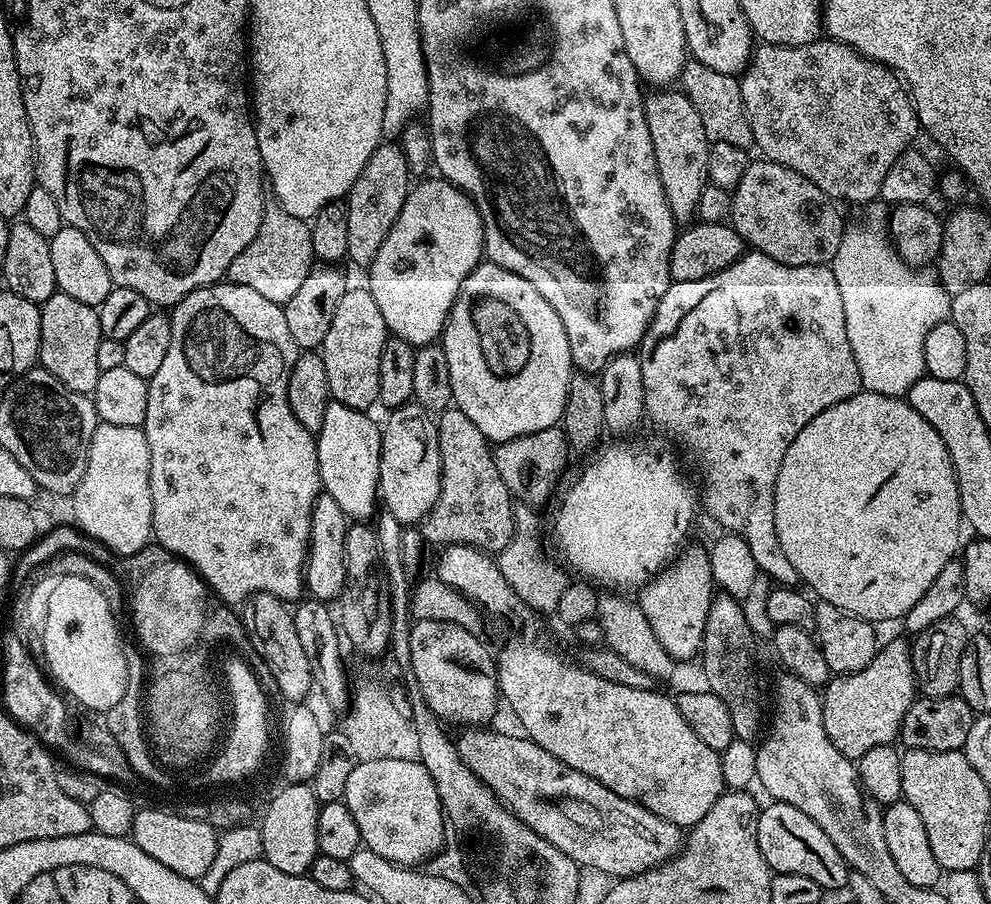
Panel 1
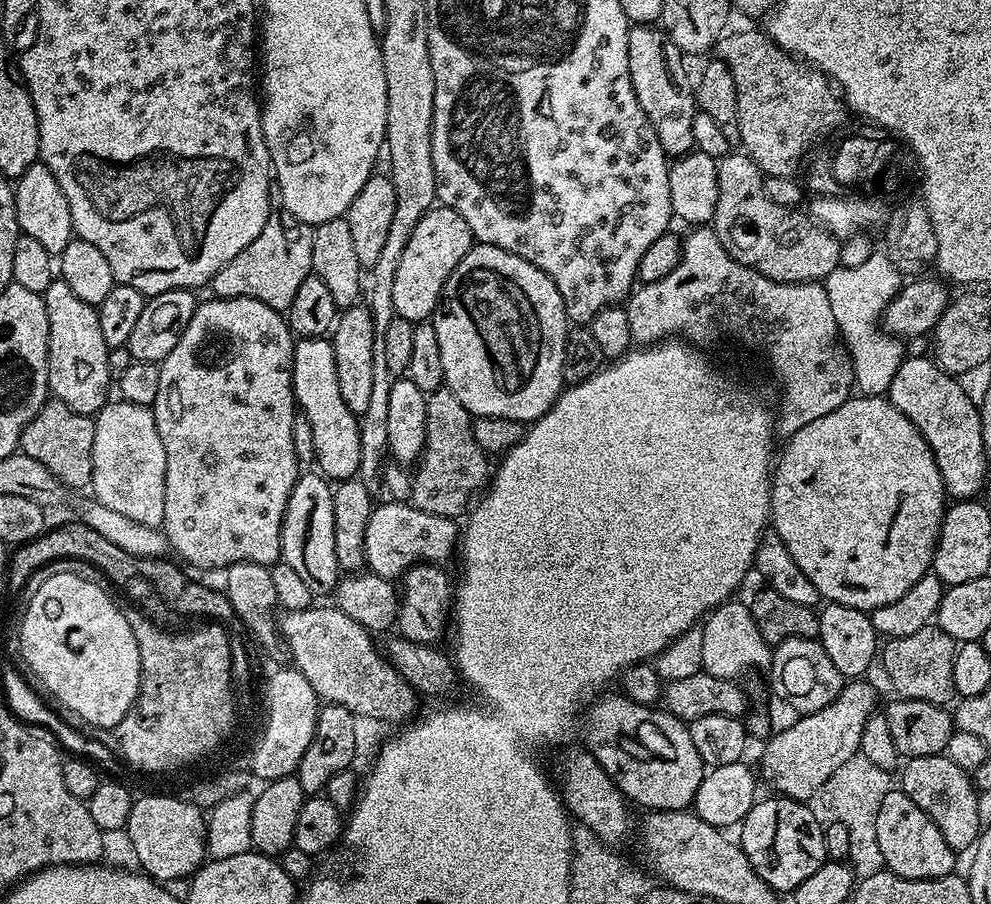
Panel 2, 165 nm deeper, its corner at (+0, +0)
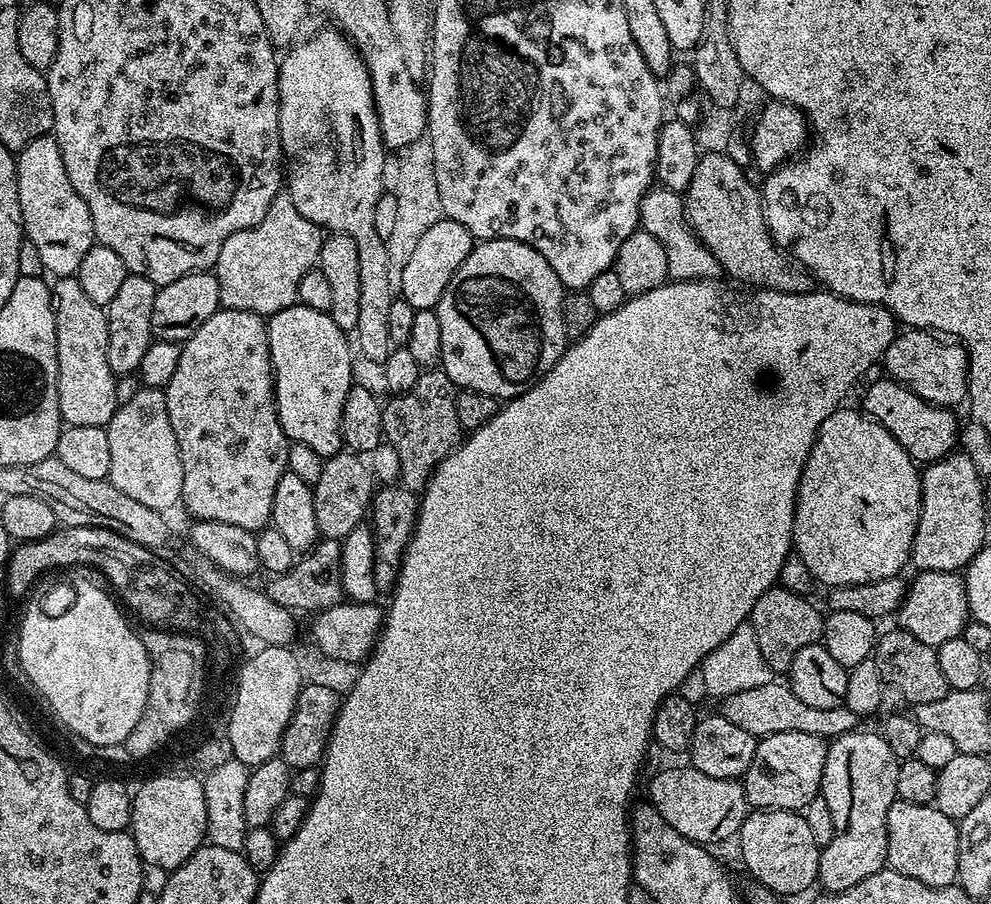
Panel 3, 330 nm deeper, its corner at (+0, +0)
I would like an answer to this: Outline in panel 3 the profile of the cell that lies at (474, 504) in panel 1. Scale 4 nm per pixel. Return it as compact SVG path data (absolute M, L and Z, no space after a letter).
M429 368L421 371L418 382L410 391L396 394L391 397L392 401L384 404L384 435L386 443L398 452L401 463L399 483L403 487L417 494L423 493L428 486L428 479L447 456L456 451L462 439L462 429L458 422L454 402L456 401L457 386L454 381L444 373L443 368Z

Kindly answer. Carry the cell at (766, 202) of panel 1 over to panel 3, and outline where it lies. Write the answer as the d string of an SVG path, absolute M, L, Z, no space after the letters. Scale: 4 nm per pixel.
M705 152L700 157L698 166L694 170L694 178L690 180L688 191L683 193L684 198L684 211L688 214L688 223L691 224L693 232L696 233L698 239L704 243L710 250L710 254L714 254L720 260L720 267L725 273L729 272L736 280L741 280L741 285L751 286L753 289L758 288L773 288L779 292L806 292L810 288L810 277L803 268L797 266L795 263L790 262L789 257L779 248L774 241L772 235L768 233L768 223L764 220L764 202L762 199L762 192L759 187L756 188L750 181L744 177L746 174L745 169L734 163L734 161L725 155L724 152Z

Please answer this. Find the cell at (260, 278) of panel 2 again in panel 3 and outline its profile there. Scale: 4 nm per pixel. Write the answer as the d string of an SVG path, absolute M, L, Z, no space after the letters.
M280 191L258 226L238 230L222 242L214 265L221 308L246 310L267 318L297 303L298 282L319 265L325 239L321 228L310 218L302 218L291 194Z

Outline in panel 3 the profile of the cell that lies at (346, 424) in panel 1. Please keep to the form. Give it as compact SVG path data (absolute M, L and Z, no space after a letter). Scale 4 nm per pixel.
M299 302L291 304L286 310L278 310L278 314L267 317L266 323L272 359L272 383L276 385L276 413L282 430L291 443L310 446L314 454L325 458L336 455L342 448L340 438L342 406L346 402L346 394L354 383L353 349L350 347L349 337L341 328L334 326L334 318L330 318L328 313L310 310L310 306Z

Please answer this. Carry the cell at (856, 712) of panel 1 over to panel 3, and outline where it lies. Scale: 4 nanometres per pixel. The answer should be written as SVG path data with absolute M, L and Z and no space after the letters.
M787 732L763 737L757 743L754 758L742 777L749 805L756 810L803 810L815 796L821 795L820 783L827 757L828 744L823 736Z

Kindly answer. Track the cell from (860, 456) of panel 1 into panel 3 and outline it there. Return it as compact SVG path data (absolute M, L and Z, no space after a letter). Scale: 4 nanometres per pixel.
M848 407L837 408L834 414L830 414L830 418L826 418L826 422L822 422L814 446L806 458L806 466L802 470L802 478L796 491L792 546L795 555L800 556L802 562L806 562L806 570L810 570L813 581L817 585L825 584L825 589L828 590L838 586L858 586L866 582L882 582L882 578L901 575L905 571L903 568L907 569L912 559L912 543L914 534L918 530L918 518L922 510L922 490L920 489L922 472L917 461L913 460L910 454L906 454L906 450L902 450L902 446L898 446L898 438L894 438L894 434L890 434L890 430L886 430L863 411L855 412L854 409Z

